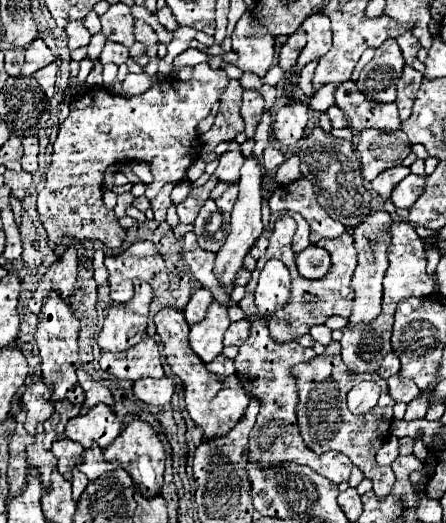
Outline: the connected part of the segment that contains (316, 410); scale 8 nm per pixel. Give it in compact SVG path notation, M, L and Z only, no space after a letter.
M330 341L326 345L322 355L316 355L308 363L298 363L292 369L294 377L298 379L298 395L300 403L296 407L298 415L298 427L302 433L304 443L314 451L314 453L326 453L326 451L338 451L350 457L350 461L362 469L362 473L372 479L374 483L374 493L378 499L388 497L392 491L392 485L396 481L394 471L390 467L382 467L376 463L374 455L386 441L390 423L392 423L392 407L394 401L388 397L386 381L378 379L376 383L382 387L380 401L376 403L374 409L370 409L366 415L352 415L346 407L346 393L362 381L362 375L350 375L346 381L346 365L340 359L340 343Z

